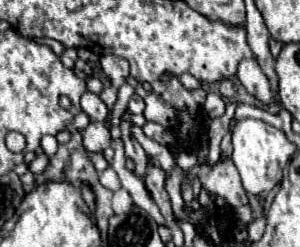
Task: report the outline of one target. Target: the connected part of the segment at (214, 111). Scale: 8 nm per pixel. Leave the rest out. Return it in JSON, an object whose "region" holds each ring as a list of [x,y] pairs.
{"region":[[[209,93],[206,97],[203,108],[211,119],[215,119],[225,113],[226,103],[221,95]]]}

